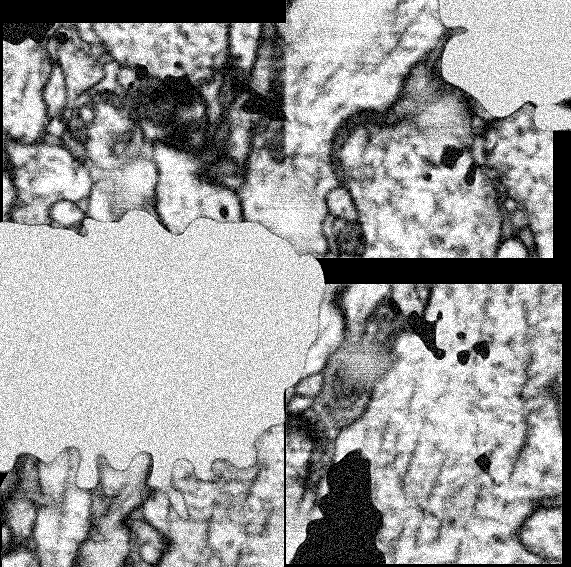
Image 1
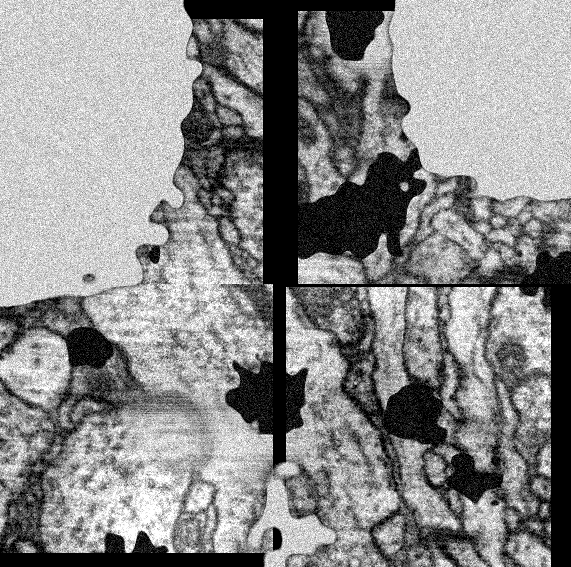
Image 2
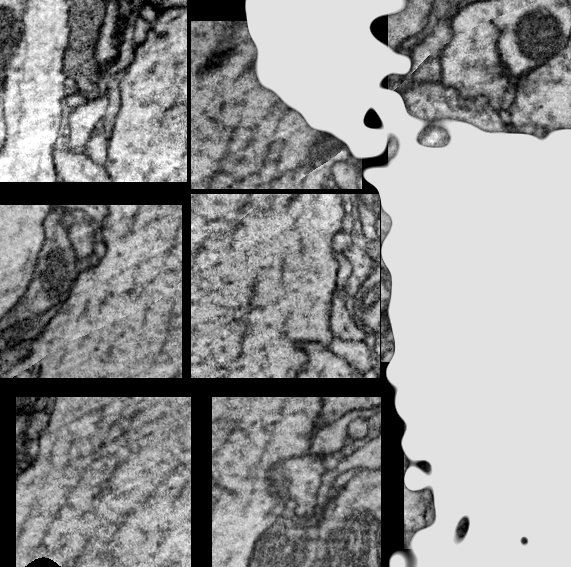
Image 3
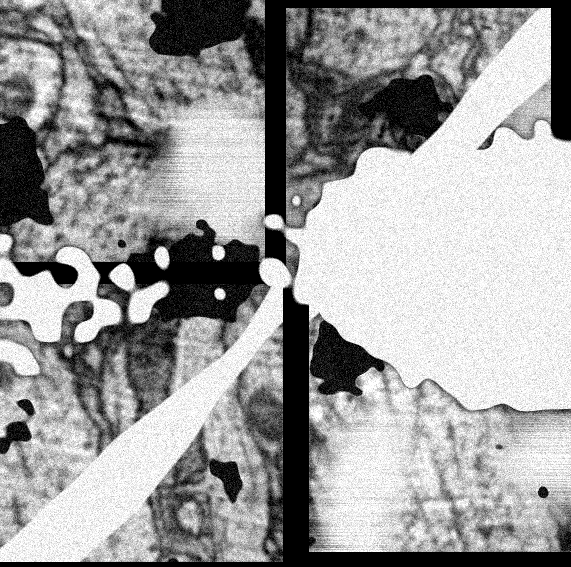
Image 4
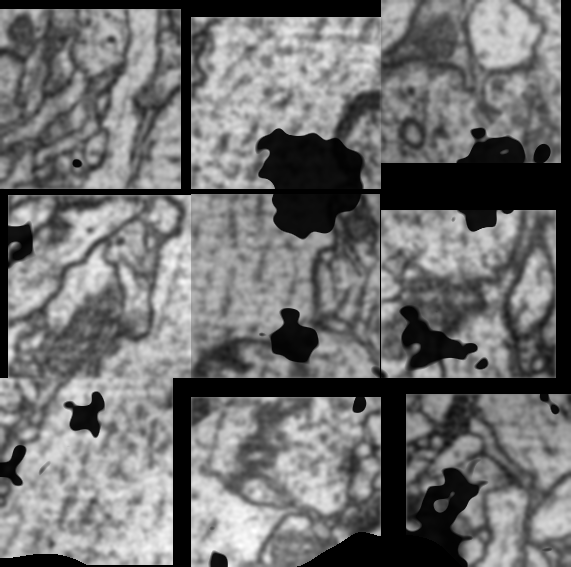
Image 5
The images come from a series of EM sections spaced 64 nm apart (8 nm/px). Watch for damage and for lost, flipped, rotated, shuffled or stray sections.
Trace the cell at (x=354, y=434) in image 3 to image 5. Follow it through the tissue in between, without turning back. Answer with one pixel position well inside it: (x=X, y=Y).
(x=411, y=426)

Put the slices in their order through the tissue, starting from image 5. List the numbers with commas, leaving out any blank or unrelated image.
5, 2, 1, 4, 3

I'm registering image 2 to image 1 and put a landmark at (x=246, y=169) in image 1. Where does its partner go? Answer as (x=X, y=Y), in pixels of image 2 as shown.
(x=338, y=156)

